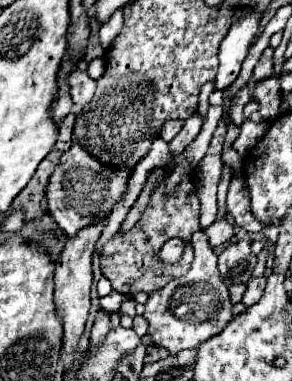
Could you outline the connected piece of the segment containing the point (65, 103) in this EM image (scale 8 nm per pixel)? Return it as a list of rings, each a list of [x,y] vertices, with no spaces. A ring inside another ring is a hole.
[[[59,81],[59,97],[51,107],[55,123],[65,119],[65,115],[71,111],[71,105],[73,103],[71,103],[71,95],[69,95],[69,85],[67,85],[67,81]]]

